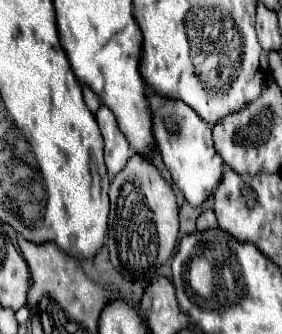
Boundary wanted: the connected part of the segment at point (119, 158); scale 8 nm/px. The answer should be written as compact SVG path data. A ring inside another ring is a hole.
M104 105L100 107L100 111L96 113L96 121L104 139L104 161L110 177L114 177L118 171L122 171L126 161L130 159L130 147L124 135L118 131L116 119L108 107Z

